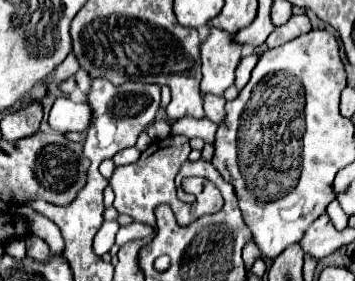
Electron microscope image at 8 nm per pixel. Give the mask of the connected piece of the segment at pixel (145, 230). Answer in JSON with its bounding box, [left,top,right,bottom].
[116,223,154,245]

